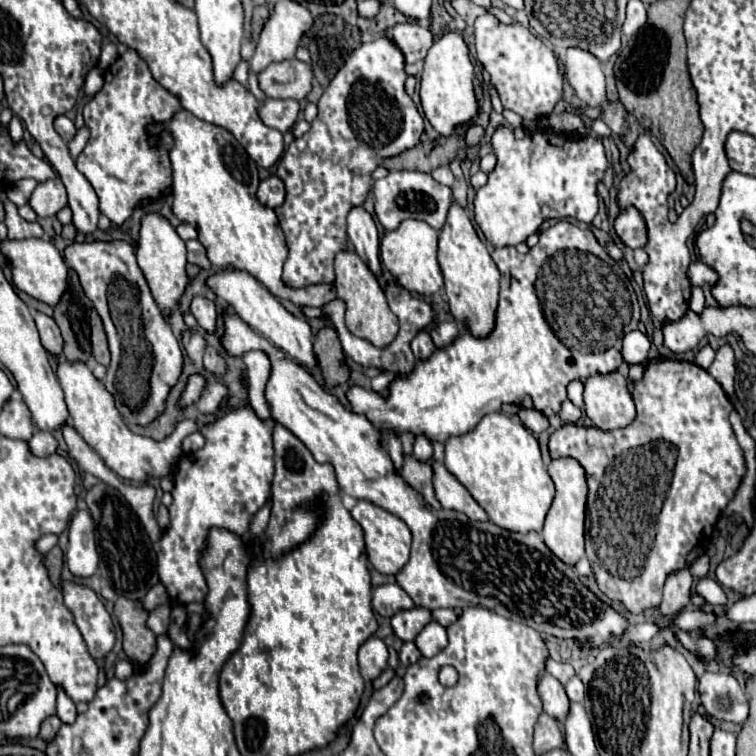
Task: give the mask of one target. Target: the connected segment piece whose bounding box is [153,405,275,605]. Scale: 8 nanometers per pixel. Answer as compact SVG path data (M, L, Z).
M249 405L239 409L229 409L201 429L201 435L205 437L205 445L199 451L185 455L183 461L179 461L175 473L175 487L171 491L173 503L169 507L171 527L153 545L157 553L159 579L165 585L169 599L175 605L187 605L193 601L205 603L205 595L209 589L205 583L205 575L201 571L201 555L205 553L209 531L217 527L217 529L233 531L235 535L243 537L249 531L249 523L255 517L255 513L269 499L269 483L273 479L273 441L271 441L273 427L275 427L273 419L259 419L253 407Z

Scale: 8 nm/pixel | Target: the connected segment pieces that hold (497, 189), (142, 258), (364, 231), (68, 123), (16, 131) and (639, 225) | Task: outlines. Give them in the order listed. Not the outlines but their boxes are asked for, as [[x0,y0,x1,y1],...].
[[475,127,607,247],[137,213,189,319],[347,205,381,277],[53,115,77,141],[9,117,23,143],[613,207,647,249]]

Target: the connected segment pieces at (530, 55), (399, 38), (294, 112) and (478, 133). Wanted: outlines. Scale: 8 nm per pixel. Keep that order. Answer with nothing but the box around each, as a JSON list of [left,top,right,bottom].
[[475,13,563,121],[387,23,431,63],[259,99,299,133],[465,123,485,147]]

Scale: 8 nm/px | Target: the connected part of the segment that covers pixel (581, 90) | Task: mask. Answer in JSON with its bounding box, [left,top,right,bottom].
[565,49,605,107]

